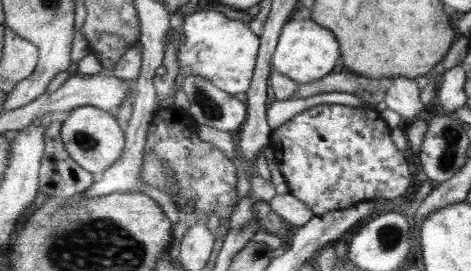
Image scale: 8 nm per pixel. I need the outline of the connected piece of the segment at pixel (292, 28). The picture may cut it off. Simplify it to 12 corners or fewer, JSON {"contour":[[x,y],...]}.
{"contour":[[289,19],[272,69],[309,83],[333,72],[339,43],[315,21]]}

